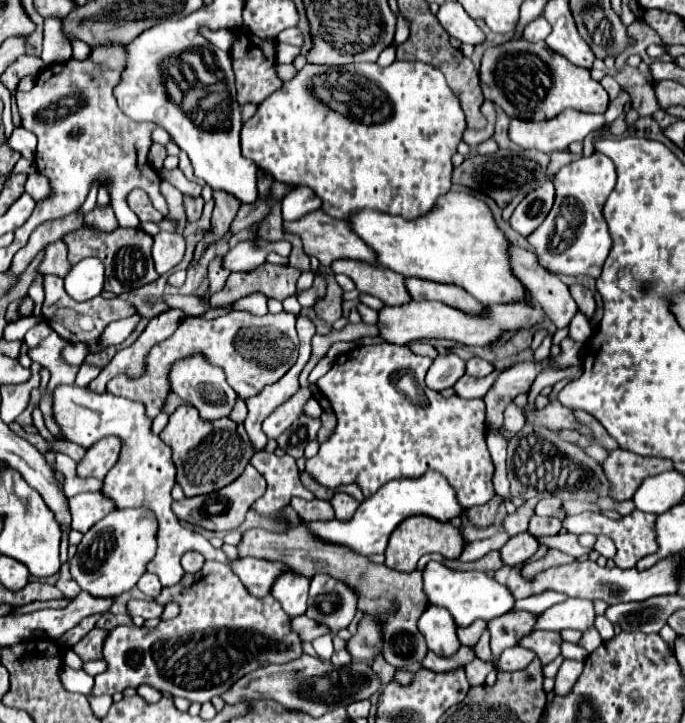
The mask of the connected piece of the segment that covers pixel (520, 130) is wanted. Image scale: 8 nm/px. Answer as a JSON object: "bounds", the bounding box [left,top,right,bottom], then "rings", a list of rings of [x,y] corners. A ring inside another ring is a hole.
{"bounds":[508,109,604,153],"rings":[[[566,109],[558,117],[548,119],[548,121],[512,119],[508,127],[508,137],[512,143],[516,143],[522,149],[538,149],[542,153],[554,153],[554,151],[564,151],[574,141],[582,141],[588,133],[594,133],[602,125],[604,125],[604,115],[590,115],[576,109]]]}

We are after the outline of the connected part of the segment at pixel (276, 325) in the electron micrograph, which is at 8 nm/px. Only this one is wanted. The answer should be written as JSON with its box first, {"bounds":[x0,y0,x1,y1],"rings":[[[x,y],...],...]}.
{"bounds":[106,311,298,419],"rings":[[[230,311],[228,315],[222,315],[212,321],[200,317],[186,317],[172,337],[168,337],[150,351],[148,371],[142,377],[114,377],[108,381],[106,391],[126,399],[142,401],[146,407],[146,415],[154,419],[162,411],[166,397],[170,393],[168,373],[172,369],[172,363],[200,353],[210,365],[224,369],[228,385],[240,395],[240,399],[248,399],[252,395],[258,395],[266,385],[276,383],[296,363],[298,335],[294,323],[296,315],[284,311],[276,315],[268,313],[262,317],[248,311]]]}

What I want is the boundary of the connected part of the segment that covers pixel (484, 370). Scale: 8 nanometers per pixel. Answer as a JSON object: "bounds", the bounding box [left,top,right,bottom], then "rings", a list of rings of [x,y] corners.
{"bounds":[466,357,494,377],"rings":[[[472,357],[466,361],[466,373],[472,377],[484,377],[488,373],[494,371],[494,365],[490,365],[488,361],[480,359],[480,357]]]}

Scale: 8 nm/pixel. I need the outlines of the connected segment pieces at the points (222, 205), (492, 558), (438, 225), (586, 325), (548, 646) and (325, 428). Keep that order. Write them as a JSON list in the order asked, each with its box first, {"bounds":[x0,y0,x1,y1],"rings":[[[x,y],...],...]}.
[{"bounds":[190,191,240,267],"rings":[[[214,191],[214,201],[216,201],[216,207],[214,207],[214,213],[212,213],[212,219],[210,219],[212,225],[206,231],[206,235],[198,241],[194,257],[190,261],[190,267],[194,267],[200,261],[200,257],[204,255],[204,251],[210,245],[214,245],[216,241],[220,241],[226,235],[226,231],[228,231],[228,227],[230,227],[230,223],[234,219],[234,215],[236,215],[236,211],[240,207],[240,201],[236,197],[224,193],[224,191]]]},{"bounds":[444,551,504,571],"rings":[[[490,551],[488,555],[484,555],[482,559],[478,561],[472,561],[472,563],[458,563],[458,561],[444,561],[444,565],[452,567],[452,569],[476,569],[476,571],[494,571],[494,569],[500,569],[504,567],[504,561],[500,561],[500,553],[498,551]]]},{"bounds":[350,191,526,307],"rings":[[[468,191],[442,195],[432,213],[412,221],[366,209],[358,211],[350,223],[356,235],[376,251],[380,265],[404,277],[460,285],[484,307],[520,301],[524,297],[526,289],[510,267],[508,253],[512,243],[496,225],[490,207]]]},{"bounds":[568,311,592,342],"rings":[[[578,311],[576,317],[572,319],[572,323],[569,325],[568,336],[577,342],[586,342],[592,336],[590,321],[588,321],[588,317],[582,311]]]},{"bounds":[520,629,562,665],"rings":[[[536,629],[520,639],[520,645],[532,649],[540,657],[542,665],[554,661],[560,655],[560,643],[562,639],[556,631],[542,631],[542,629]]]},{"bounds":[318,411,336,443],"rings":[[[324,411],[320,419],[322,419],[322,427],[320,427],[320,431],[318,431],[318,441],[324,443],[324,441],[328,439],[328,435],[332,433],[332,429],[336,429],[336,415]]]}]

